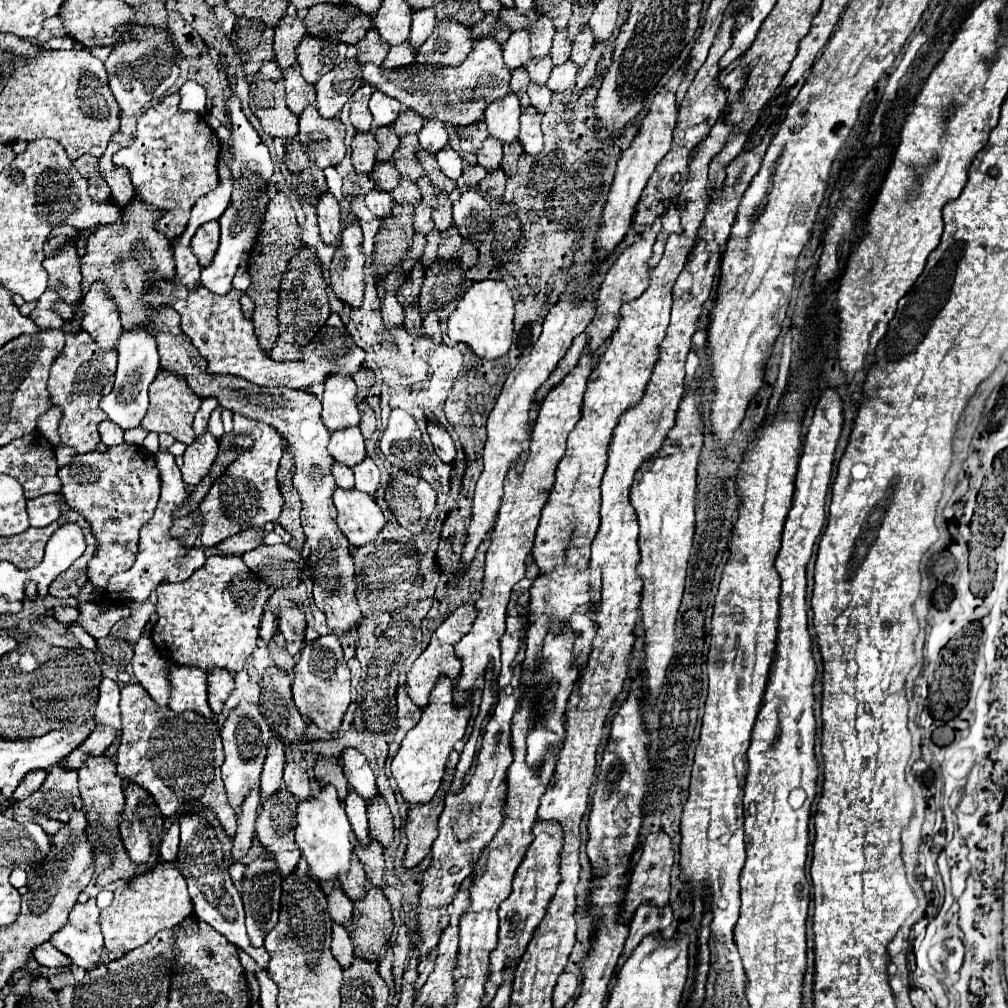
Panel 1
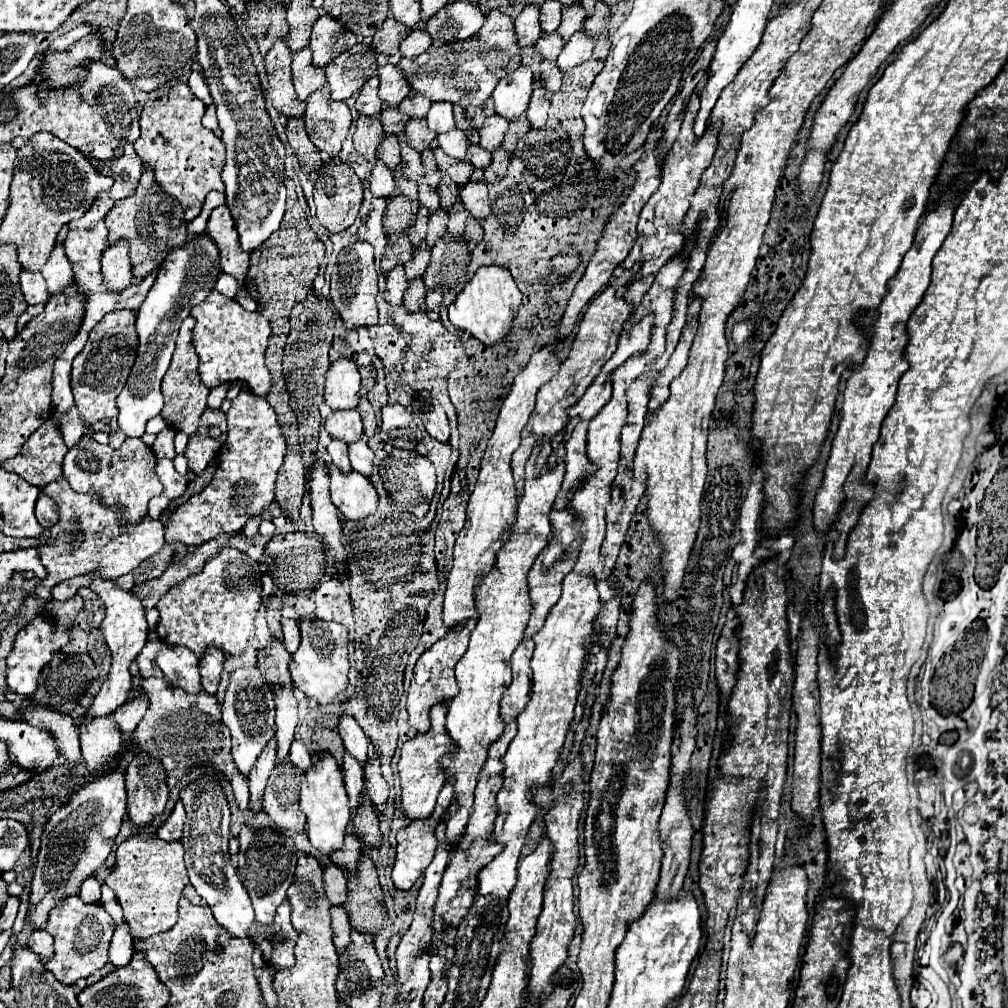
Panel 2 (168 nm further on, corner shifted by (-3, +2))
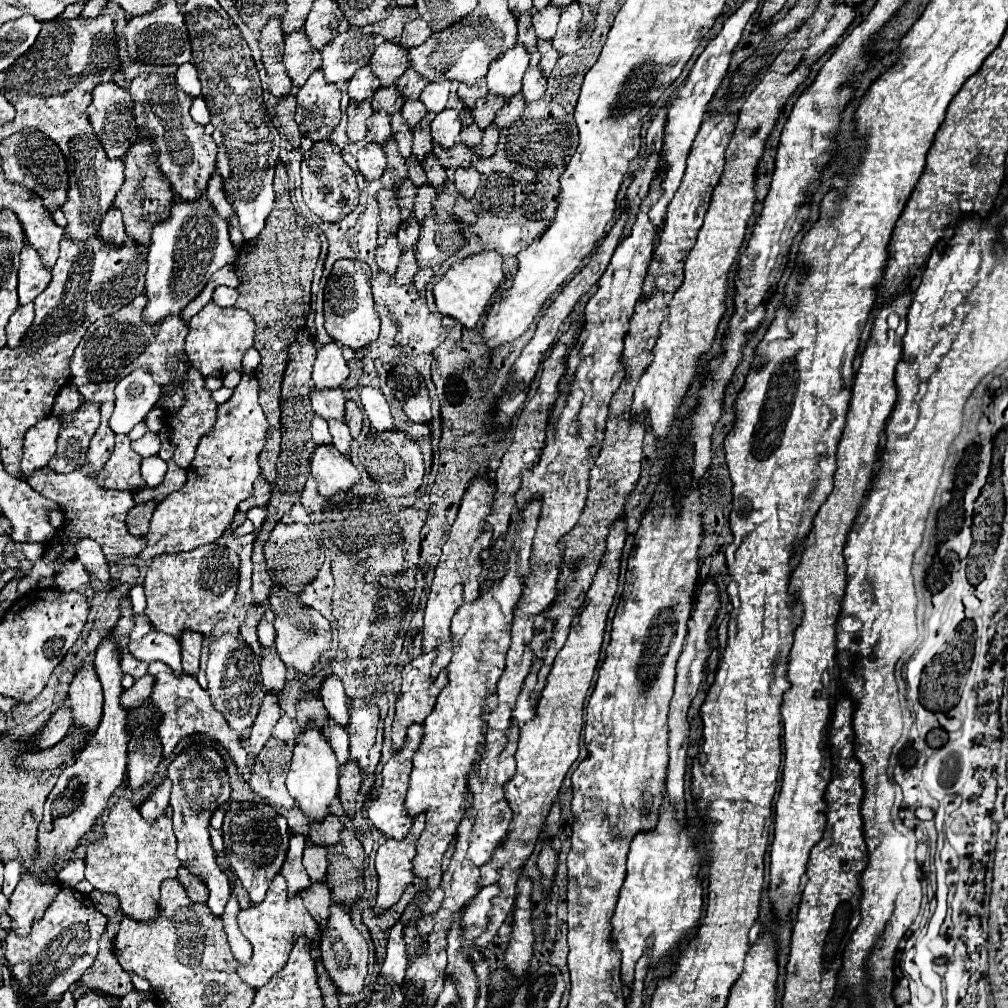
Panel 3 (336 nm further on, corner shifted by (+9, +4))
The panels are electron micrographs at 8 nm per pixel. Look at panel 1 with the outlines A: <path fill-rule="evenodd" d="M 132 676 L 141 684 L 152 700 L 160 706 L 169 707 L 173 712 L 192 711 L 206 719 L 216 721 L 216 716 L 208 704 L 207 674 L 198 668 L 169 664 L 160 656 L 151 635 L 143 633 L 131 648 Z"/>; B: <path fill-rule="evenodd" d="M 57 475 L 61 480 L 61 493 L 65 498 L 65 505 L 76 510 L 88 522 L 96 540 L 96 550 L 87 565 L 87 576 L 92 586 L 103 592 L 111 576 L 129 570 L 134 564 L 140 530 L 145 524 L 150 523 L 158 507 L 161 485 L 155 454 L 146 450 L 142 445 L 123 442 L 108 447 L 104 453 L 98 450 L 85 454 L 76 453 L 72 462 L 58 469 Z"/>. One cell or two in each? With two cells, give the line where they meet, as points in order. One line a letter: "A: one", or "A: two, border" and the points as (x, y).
A: two, border (169, 664), (168, 678), (171, 692), (167, 703), (168, 706)
B: one

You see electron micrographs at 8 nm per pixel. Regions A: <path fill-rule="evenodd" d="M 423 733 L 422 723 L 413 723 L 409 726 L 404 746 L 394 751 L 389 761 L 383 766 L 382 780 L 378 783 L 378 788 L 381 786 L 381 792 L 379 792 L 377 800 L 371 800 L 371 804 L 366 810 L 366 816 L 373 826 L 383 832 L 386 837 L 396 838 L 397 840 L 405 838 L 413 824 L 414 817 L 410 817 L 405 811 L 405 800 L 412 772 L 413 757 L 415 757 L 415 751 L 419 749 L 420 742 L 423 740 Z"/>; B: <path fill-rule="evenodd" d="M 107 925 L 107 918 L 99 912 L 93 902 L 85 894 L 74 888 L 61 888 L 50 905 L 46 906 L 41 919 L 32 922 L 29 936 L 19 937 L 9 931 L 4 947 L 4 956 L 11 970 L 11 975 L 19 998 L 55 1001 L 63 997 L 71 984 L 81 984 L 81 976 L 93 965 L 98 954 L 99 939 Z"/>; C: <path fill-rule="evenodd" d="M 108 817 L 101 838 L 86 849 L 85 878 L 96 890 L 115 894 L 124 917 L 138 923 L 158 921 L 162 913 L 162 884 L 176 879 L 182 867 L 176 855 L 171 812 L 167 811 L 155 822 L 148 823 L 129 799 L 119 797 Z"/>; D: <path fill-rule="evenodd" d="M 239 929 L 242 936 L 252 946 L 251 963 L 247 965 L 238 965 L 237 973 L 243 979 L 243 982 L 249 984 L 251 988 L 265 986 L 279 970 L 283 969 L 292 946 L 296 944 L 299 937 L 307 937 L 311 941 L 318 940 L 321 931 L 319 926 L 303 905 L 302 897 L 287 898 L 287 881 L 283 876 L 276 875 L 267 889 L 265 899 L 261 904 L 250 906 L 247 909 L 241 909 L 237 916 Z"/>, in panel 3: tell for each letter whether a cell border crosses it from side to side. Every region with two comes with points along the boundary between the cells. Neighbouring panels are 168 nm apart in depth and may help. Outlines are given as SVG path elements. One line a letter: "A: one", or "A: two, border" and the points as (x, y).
A: one
B: one
C: one
D: one

